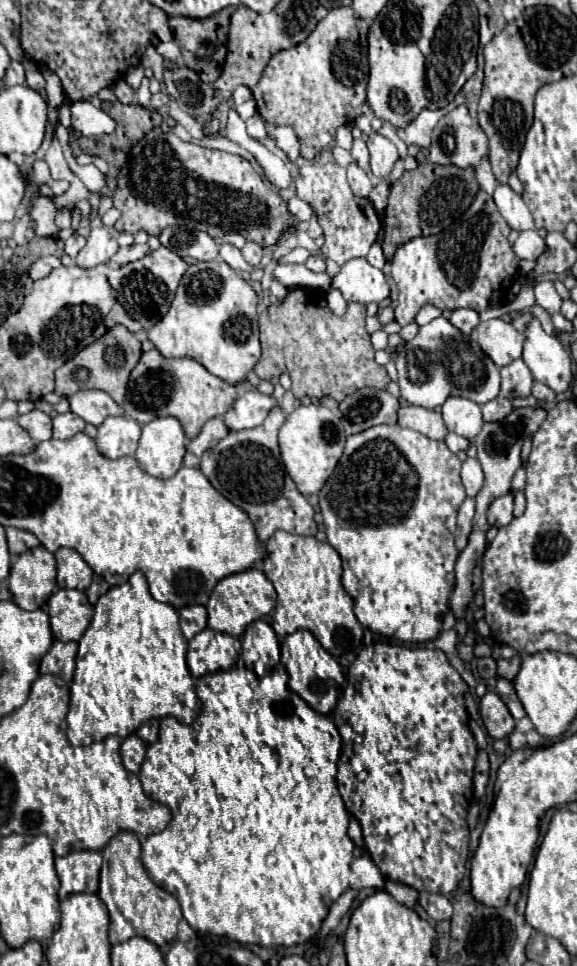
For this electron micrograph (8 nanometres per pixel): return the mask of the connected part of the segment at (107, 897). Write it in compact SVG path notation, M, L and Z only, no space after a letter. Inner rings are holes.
M119 831L119 835L115 835L109 841L109 845L101 851L101 855L103 855L103 867L101 867L99 897L109 907L109 915L111 915L109 941L111 945L121 943L135 933L153 941L157 947L171 943L177 935L177 923L183 917L181 907L173 895L163 891L149 879L149 875L141 863L141 845L139 845L137 835L131 831ZM103 871L107 871L105 879L103 879Z

